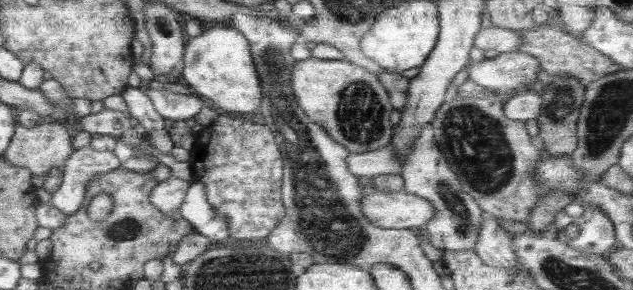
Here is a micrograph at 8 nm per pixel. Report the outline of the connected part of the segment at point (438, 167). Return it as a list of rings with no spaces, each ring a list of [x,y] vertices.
[[[430,124],[421,130],[421,134],[410,145],[410,151],[404,157],[400,175],[404,179],[404,190],[407,193],[424,197],[437,210],[437,215],[422,228],[433,247],[451,251],[475,249],[477,236],[479,236],[479,224],[483,220],[481,216],[484,212],[473,197],[462,191],[457,176],[452,169],[449,169],[439,144],[433,138],[433,126]]]

